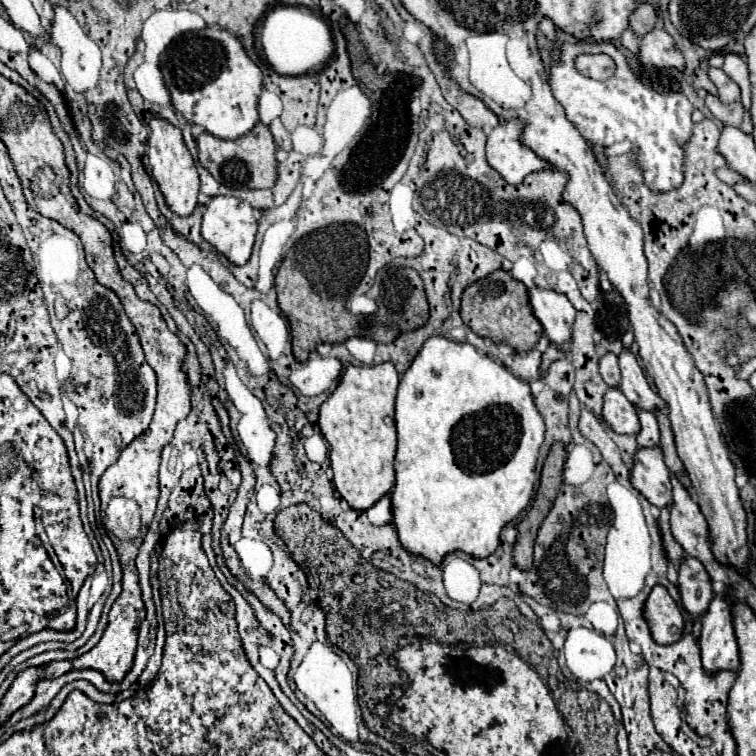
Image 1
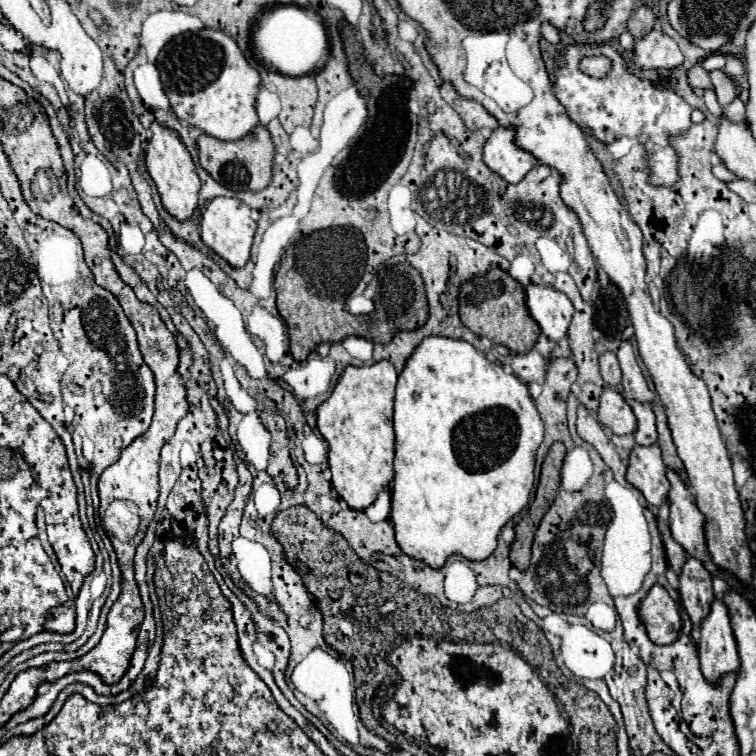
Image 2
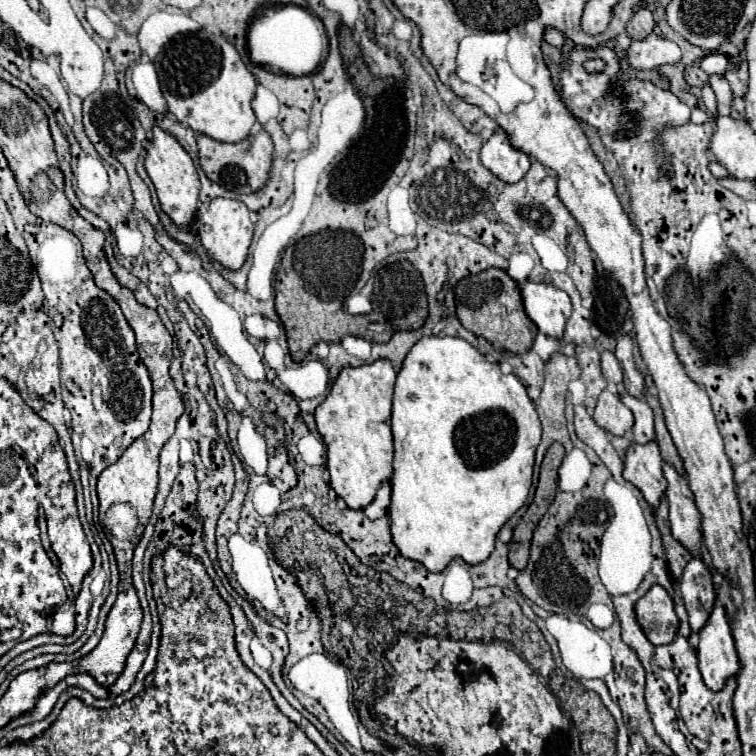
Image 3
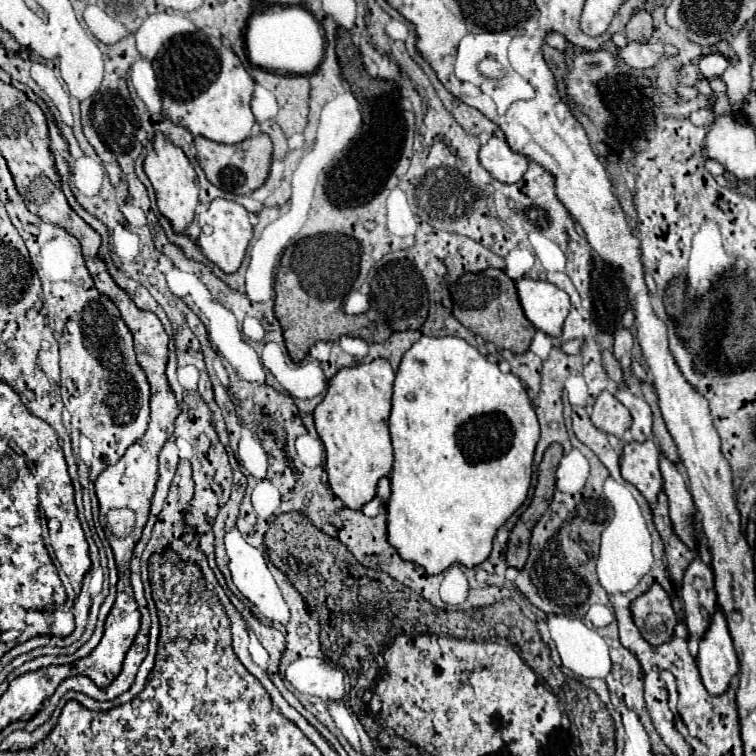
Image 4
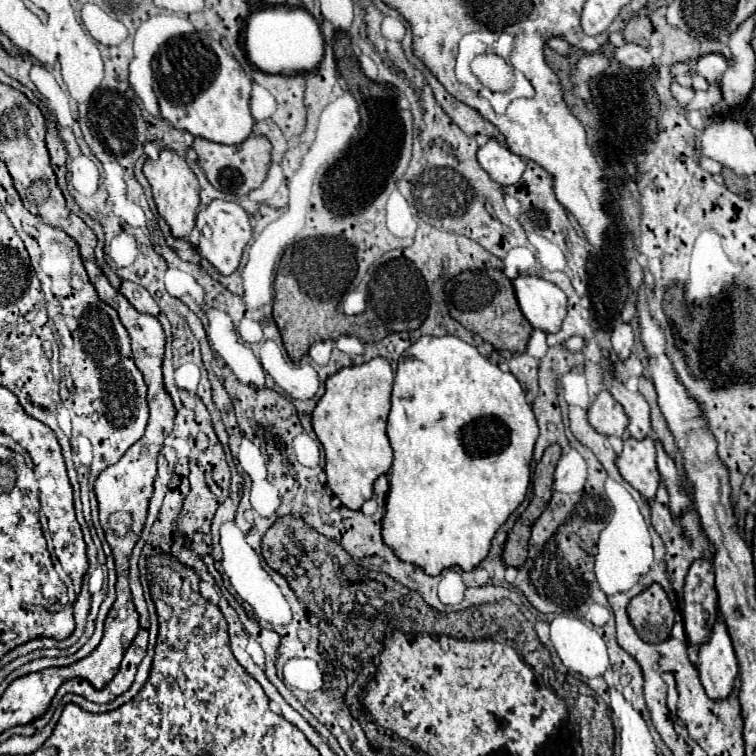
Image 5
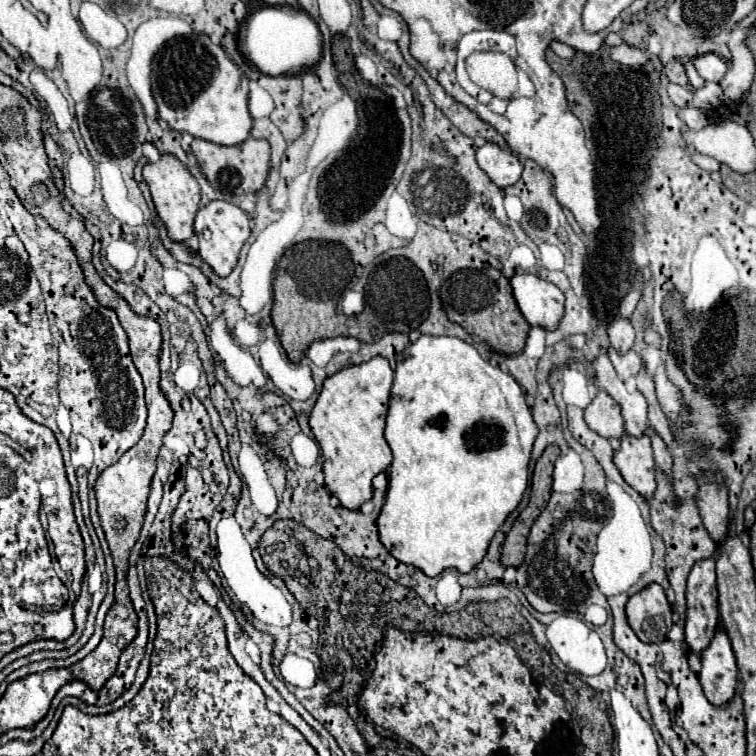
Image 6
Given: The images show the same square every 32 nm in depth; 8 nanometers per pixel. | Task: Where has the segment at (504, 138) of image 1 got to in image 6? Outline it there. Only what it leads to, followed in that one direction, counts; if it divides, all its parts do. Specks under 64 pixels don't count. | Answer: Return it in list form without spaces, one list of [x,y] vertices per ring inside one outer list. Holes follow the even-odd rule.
[[[486,142],[482,148],[476,150],[476,160],[478,166],[490,176],[490,180],[500,188],[516,184],[524,170],[524,164],[518,160],[516,154],[492,142]]]

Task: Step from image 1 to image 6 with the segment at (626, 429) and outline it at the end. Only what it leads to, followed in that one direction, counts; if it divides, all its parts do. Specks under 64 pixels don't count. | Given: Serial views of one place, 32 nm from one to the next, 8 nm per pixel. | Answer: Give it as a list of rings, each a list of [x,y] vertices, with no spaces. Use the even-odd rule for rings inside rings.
[[[598,392],[592,404],[584,410],[588,426],[604,438],[620,438],[624,434],[624,418],[620,406],[612,400],[608,392]]]

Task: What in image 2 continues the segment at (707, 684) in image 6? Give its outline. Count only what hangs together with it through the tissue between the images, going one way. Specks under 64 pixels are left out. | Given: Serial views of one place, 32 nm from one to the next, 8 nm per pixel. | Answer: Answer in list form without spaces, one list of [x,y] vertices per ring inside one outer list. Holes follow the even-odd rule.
[[[718,598],[712,602],[710,614],[702,620],[698,650],[702,672],[710,682],[716,682],[722,674],[736,672],[740,668],[730,614],[726,604]]]

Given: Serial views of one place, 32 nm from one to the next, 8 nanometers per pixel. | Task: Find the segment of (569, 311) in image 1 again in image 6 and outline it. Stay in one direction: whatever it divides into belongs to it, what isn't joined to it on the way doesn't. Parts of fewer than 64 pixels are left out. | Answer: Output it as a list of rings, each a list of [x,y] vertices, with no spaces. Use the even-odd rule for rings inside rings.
[[[518,272],[510,284],[524,318],[532,326],[556,330],[560,316],[564,316],[564,292],[552,282],[526,272]]]

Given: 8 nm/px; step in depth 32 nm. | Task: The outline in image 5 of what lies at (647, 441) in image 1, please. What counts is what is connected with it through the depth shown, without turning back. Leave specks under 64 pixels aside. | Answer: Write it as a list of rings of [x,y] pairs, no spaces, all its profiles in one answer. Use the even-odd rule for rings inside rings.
[[[602,360],[602,370],[606,374],[606,380],[612,380],[612,388],[610,394],[624,406],[630,424],[628,424],[628,434],[636,440],[644,440],[648,438],[652,426],[650,426],[650,406],[644,400],[642,394],[632,394],[622,382],[612,378],[612,372],[608,370],[608,362]]]

